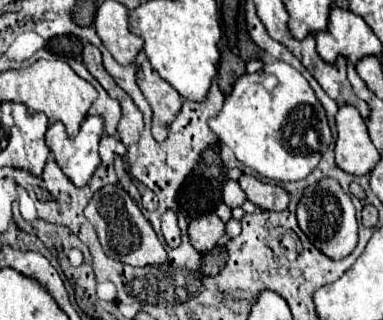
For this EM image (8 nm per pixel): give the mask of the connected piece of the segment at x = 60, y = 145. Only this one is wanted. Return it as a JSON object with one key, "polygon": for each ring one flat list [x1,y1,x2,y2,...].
{"polygon":[[87,116,81,124,77,136,69,138,61,122,53,122,47,130,47,144,65,172,65,176,75,186,85,186,93,172,99,168,99,140,103,136,103,118]]}

